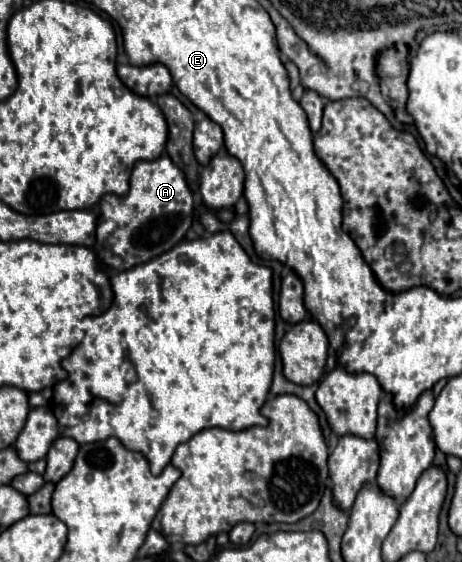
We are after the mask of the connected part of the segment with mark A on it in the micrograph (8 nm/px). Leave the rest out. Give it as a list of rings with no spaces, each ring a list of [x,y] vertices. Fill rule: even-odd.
[[[162,155],[154,161],[138,161],[130,177],[130,191],[124,197],[102,197],[96,245],[92,249],[106,269],[128,269],[178,245],[192,225],[192,209],[194,201],[188,181],[168,155]]]

